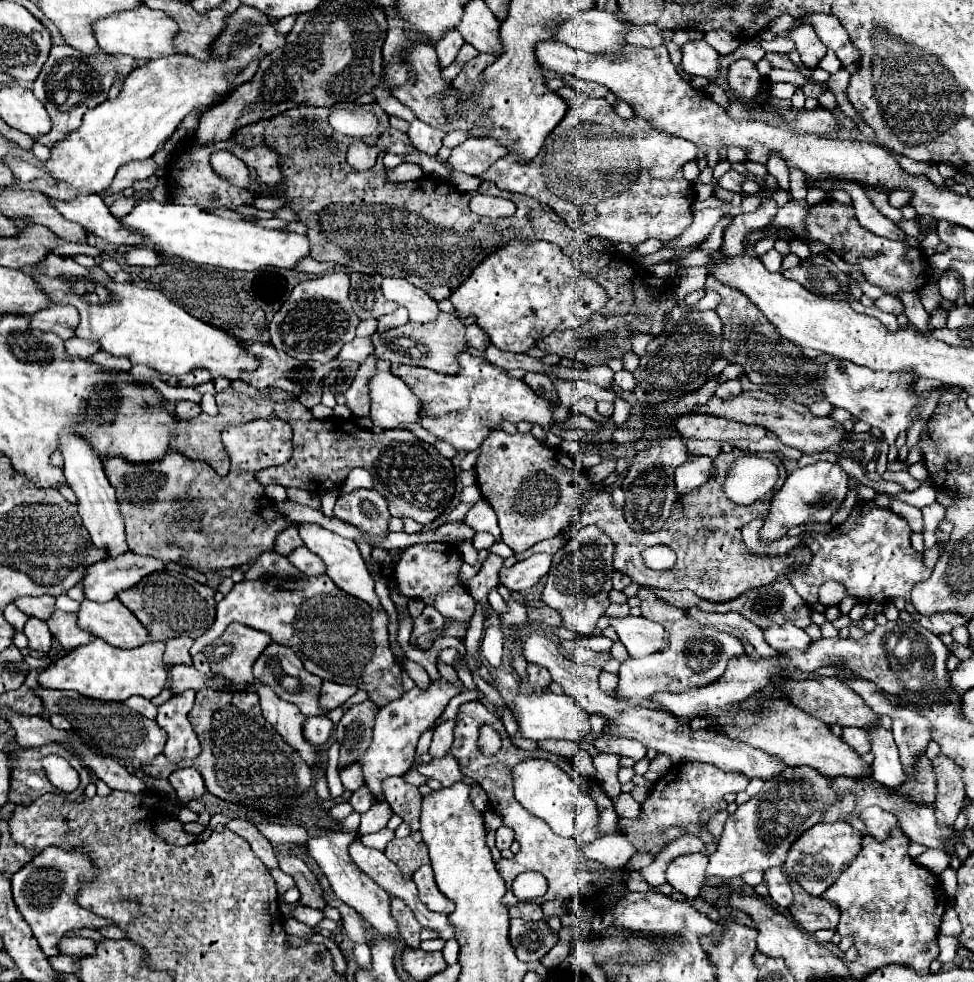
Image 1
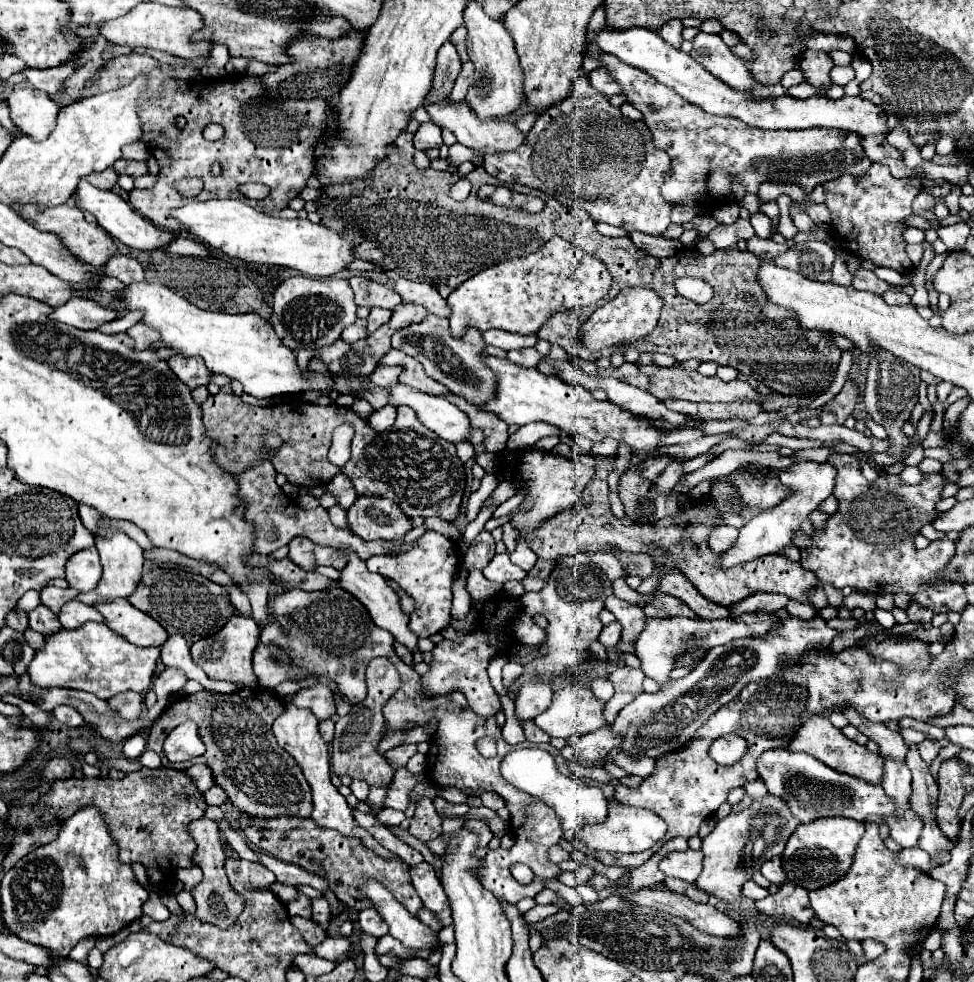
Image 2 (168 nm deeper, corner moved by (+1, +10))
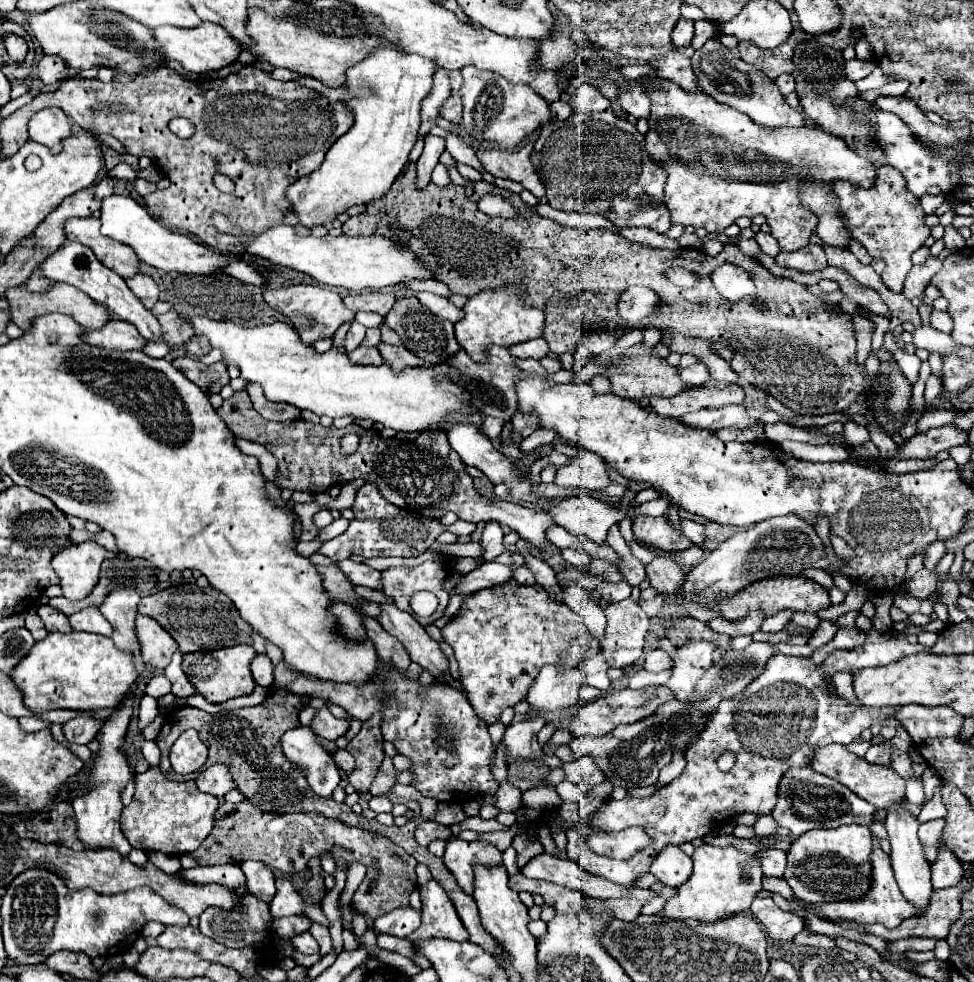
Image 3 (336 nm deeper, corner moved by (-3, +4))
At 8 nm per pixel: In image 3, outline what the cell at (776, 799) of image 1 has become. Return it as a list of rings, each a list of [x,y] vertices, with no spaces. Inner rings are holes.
[[[701,845],[691,855],[693,859],[693,873],[689,881],[685,881],[681,887],[677,887],[677,895],[671,897],[663,909],[659,911],[661,917],[669,919],[697,919],[703,923],[713,923],[717,919],[733,917],[743,911],[749,911],[753,899],[763,889],[761,879],[761,863],[757,861],[757,855],[747,855],[737,851],[735,847],[713,847],[713,845]]]

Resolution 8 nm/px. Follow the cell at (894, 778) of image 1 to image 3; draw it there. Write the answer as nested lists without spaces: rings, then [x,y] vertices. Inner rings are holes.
[[[893,805],[889,809],[889,815],[885,819],[885,827],[889,831],[889,841],[891,841],[891,863],[893,863],[893,871],[895,871],[895,879],[899,883],[899,889],[903,893],[903,897],[913,903],[915,907],[921,907],[925,909],[929,905],[929,899],[931,899],[931,865],[929,861],[925,859],[925,853],[923,853],[923,847],[917,839],[917,827],[919,827],[919,821],[915,817],[911,817],[901,805]]]

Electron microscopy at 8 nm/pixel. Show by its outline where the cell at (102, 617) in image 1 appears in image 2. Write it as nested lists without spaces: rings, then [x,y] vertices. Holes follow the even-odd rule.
[[[119,597],[111,603],[101,603],[93,607],[105,617],[105,625],[111,631],[125,637],[133,645],[161,647],[167,639],[167,631],[147,613],[135,609],[127,599]]]

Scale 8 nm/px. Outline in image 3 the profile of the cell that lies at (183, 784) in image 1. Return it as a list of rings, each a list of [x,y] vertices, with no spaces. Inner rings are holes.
[[[215,763],[207,767],[199,777],[197,777],[197,787],[203,793],[223,797],[227,791],[235,789],[235,781],[231,777],[229,765],[227,763]]]

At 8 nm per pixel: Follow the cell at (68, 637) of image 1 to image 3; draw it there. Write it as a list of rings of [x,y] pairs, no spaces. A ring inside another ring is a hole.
[[[89,607],[79,613],[73,613],[69,617],[69,621],[75,631],[89,631],[89,633],[105,635],[105,637],[111,637],[111,633],[113,633],[113,627],[109,625],[109,621],[101,615],[101,611],[97,607]]]

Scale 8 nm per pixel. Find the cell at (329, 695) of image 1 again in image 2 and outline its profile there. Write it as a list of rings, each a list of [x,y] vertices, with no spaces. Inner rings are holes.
[[[317,683],[309,689],[299,689],[293,699],[291,699],[293,705],[297,707],[305,707],[305,709],[311,709],[313,715],[323,721],[323,719],[329,719],[333,713],[335,713],[335,703],[333,703],[333,691],[323,685],[323,683]]]

